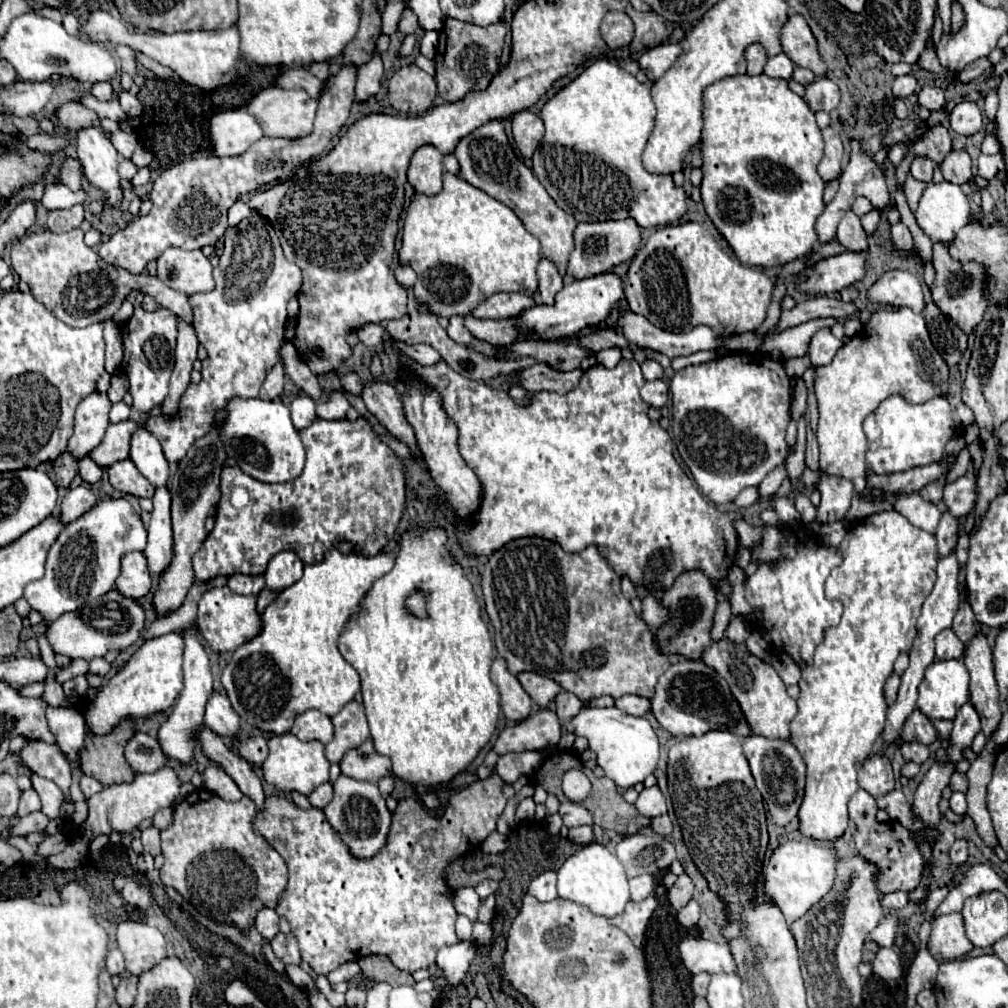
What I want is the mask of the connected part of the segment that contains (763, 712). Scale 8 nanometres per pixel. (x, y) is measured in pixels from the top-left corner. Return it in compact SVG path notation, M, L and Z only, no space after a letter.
M726 639L712 643L706 649L702 661L728 681L732 695L740 703L752 727L752 733L764 735L768 739L788 739L790 737L790 721L798 713L798 707L796 707L796 701L786 693L786 685L782 683L782 679L778 677L776 669L770 663L746 651L746 643L732 643Z

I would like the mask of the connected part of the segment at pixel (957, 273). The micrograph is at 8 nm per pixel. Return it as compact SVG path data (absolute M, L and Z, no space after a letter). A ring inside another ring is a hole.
M940 241L934 243L932 265L936 269L936 279L932 285L932 299L944 315L948 315L964 333L972 333L974 327L982 321L982 315L988 307L988 297L984 293L986 271L978 263L960 263L948 255L948 247Z

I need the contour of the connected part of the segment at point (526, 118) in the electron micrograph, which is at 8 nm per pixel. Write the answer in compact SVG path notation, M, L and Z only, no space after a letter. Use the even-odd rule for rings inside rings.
M530 111L514 113L512 115L512 135L514 135L514 143L518 151L522 153L522 157L530 159L544 135L544 123L538 115Z

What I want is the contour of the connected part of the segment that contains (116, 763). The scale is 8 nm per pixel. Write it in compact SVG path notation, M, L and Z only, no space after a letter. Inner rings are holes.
M122 719L110 733L94 735L86 727L86 745L78 753L86 775L98 779L104 787L134 779L134 771L124 759L124 745L134 735L134 723Z

